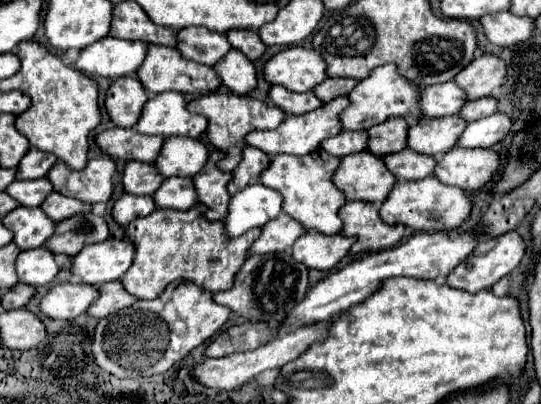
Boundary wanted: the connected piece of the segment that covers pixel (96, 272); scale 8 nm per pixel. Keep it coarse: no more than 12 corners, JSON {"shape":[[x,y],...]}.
{"shape":[[109,238],[85,246],[71,264],[83,284],[119,280],[133,244]]}

